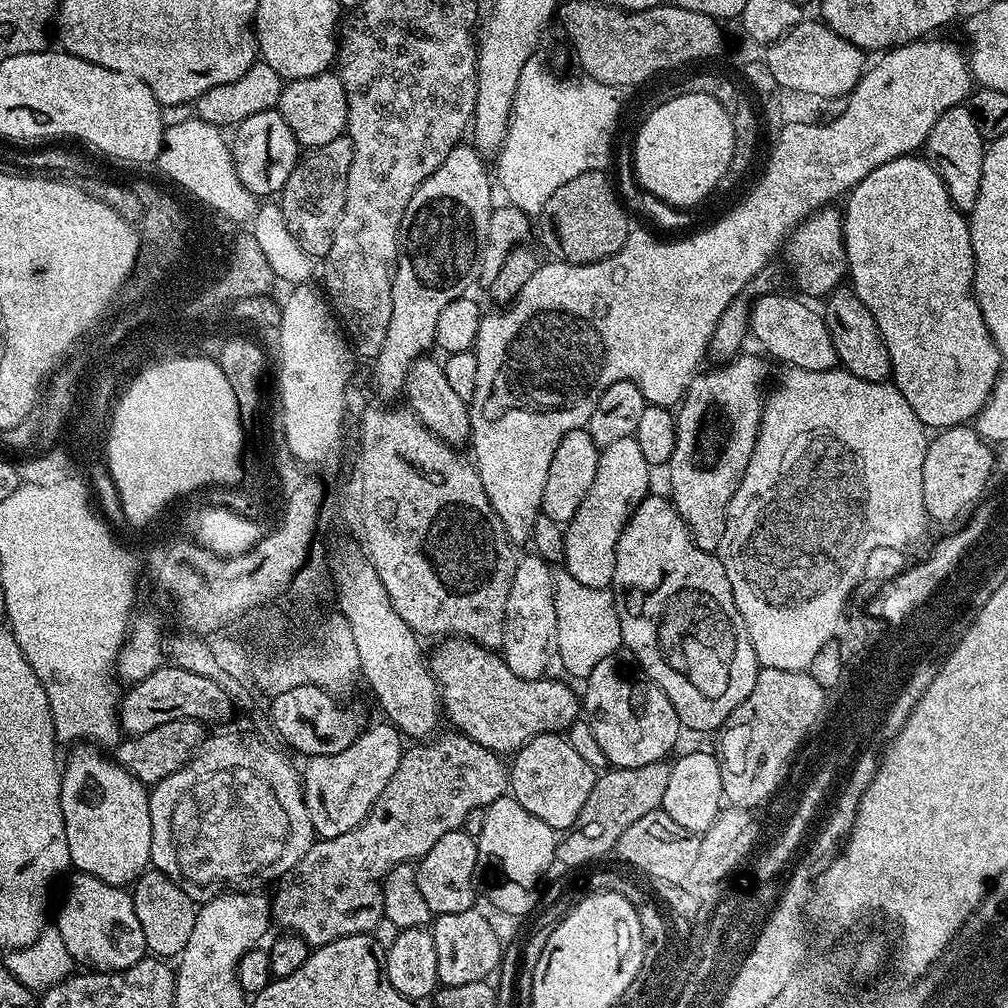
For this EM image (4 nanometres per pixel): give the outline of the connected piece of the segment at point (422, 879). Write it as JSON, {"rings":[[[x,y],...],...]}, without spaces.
{"rings":[[[462,830],[442,834],[434,846],[418,862],[416,868],[418,890],[422,890],[422,898],[426,898],[426,906],[434,914],[458,914],[462,910],[473,907],[477,902],[478,865],[476,862],[476,842]]]}

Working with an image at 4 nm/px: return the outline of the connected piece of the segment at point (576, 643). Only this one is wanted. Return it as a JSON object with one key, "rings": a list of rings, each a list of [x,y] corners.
{"rings":[[[566,570],[553,571],[552,589],[554,614],[558,618],[558,664],[560,660],[561,666],[572,676],[587,678],[594,666],[602,662],[602,658],[617,655],[624,643],[622,626],[618,622],[616,597],[608,588],[582,586],[582,582],[578,582],[578,578],[574,578]]]}

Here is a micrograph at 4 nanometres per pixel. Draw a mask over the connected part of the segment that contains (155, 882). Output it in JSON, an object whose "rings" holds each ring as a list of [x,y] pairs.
{"rings":[[[155,870],[143,872],[134,881],[134,887],[130,893],[139,925],[142,926],[145,934],[147,951],[156,958],[179,957],[194,930],[197,905],[169,876]]]}

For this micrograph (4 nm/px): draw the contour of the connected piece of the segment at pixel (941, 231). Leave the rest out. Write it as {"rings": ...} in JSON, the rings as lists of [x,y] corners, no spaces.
{"rings":[[[913,154],[911,156],[899,156],[866,174],[862,182],[858,182],[851,192],[847,193],[848,205],[842,208],[842,219],[844,221],[844,245],[846,246],[846,258],[848,259],[847,279],[850,281],[852,291],[866,302],[866,310],[874,314],[874,322],[878,322],[878,330],[888,347],[890,362],[892,363],[891,379],[897,390],[910,402],[910,410],[918,414],[925,428],[929,430],[943,430],[957,426],[967,425],[975,421],[982,406],[990,398],[992,387],[996,381],[997,374],[1002,367],[1002,357],[986,322],[982,318],[982,310],[976,301],[976,293],[972,290],[972,279],[976,273],[974,266],[974,250],[970,242],[970,230],[965,213],[954,206],[938,170],[928,164],[923,155]]]}

